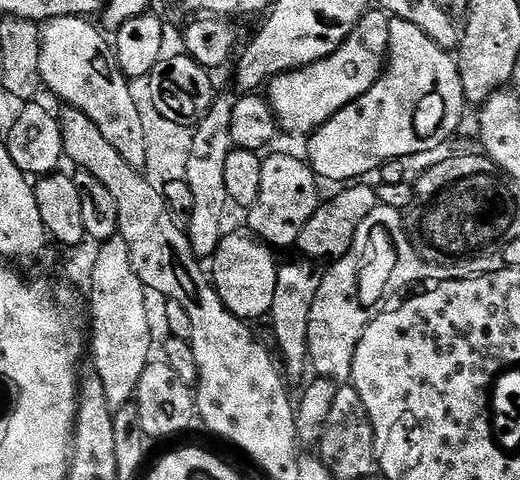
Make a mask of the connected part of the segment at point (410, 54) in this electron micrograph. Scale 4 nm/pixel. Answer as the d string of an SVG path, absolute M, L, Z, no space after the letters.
M390 19L390 42L386 71L366 94L350 102L307 137L306 159L321 181L352 182L364 178L367 172L383 166L387 160L400 160L403 156L416 156L419 152L432 152L440 148L460 128L466 101L462 90L459 63L449 49L438 46L414 22Z

